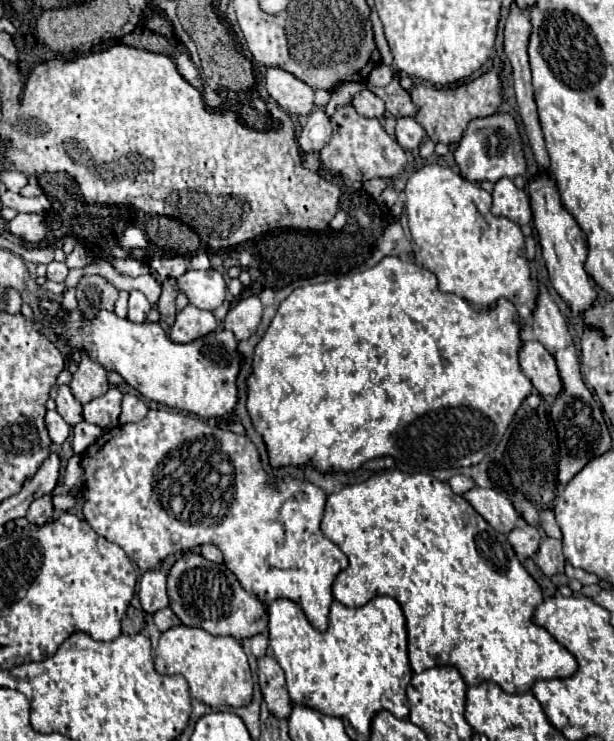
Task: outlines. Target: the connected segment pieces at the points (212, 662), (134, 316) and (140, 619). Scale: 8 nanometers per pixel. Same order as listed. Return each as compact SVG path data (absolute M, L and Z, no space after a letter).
M181 624L163 632L155 650L155 670L165 676L181 674L189 682L191 696L207 706L241 708L253 696L253 676L241 644L231 636L211 636L201 628Z
M133 290L131 292L131 298L129 298L129 314L127 314L127 318L131 322L145 322L149 310L151 310L151 304L145 298L145 294Z
M129 606L125 616L121 618L121 628L123 634L139 634L145 628L145 614L141 610L137 610L135 606Z

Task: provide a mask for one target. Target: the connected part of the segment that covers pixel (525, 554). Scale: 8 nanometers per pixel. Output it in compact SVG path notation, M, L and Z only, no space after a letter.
M519 524L517 528L513 528L513 532L507 534L509 544L513 546L515 554L521 558L533 558L539 544L541 544L541 536L537 532L537 528L529 526L529 524Z

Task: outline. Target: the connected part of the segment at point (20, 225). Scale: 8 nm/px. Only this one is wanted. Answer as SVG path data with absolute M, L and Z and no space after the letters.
M17 214L9 222L9 230L25 242L41 242L45 238L45 222L39 214Z

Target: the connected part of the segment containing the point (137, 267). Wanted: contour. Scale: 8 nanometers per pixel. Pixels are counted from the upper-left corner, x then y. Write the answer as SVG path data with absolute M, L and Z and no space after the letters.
M109 258L109 262L111 262L119 272L123 272L123 274L127 274L127 276L133 276L133 278L151 274L149 266L147 266L145 262L141 262L141 260L135 260L135 258L123 258L123 260Z

